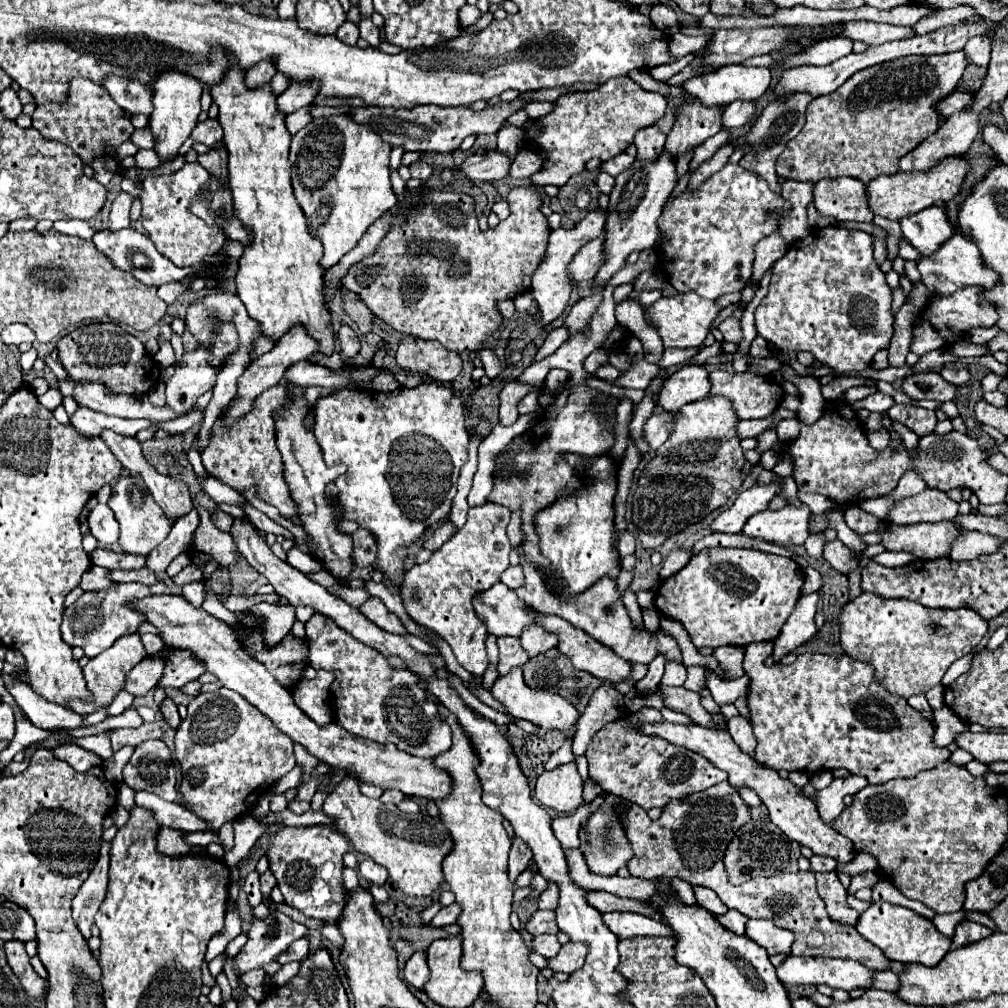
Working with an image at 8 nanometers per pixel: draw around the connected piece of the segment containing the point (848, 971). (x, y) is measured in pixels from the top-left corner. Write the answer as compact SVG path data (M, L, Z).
M788 956L776 968L778 980L784 986L800 984L828 984L832 988L852 990L870 988L872 970L842 958L808 958L808 956Z

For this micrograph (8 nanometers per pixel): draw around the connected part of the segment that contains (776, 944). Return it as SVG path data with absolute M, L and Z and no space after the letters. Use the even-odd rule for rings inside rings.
M748 920L746 936L752 938L762 948L766 948L770 956L778 952L790 952L790 946L794 940L794 934L790 930L778 928L770 920Z

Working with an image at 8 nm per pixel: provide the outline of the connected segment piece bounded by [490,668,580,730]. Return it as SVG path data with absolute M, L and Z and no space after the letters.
M512 668L512 672L508 672L508 676L498 676L496 682L492 684L490 692L506 708L508 714L512 714L516 718L526 718L532 724L542 726L544 730L548 730L548 728L568 730L572 724L576 724L576 720L580 716L576 712L576 708L568 700L564 700L562 696L548 694L548 692L536 692L536 690L528 688L524 678L522 678L522 668Z

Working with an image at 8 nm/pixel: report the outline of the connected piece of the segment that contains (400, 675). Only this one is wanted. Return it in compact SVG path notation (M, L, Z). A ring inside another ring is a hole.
M322 614L306 622L306 636L310 644L308 664L316 670L324 668L336 672L336 680L330 688L330 706L334 720L342 728L380 744L394 742L398 750L420 758L432 758L452 746L450 726L438 718L436 704L426 700L424 688L410 670L390 668L380 652L354 640Z

